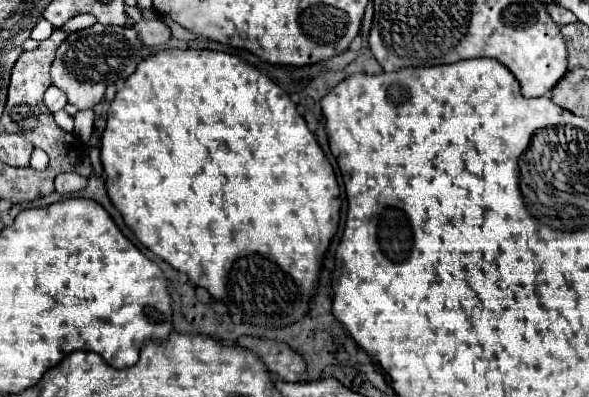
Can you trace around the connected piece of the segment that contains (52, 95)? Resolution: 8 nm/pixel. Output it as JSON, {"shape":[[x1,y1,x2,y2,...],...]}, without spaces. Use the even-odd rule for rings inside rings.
{"shape":[[49,86,47,92,45,92,45,100,43,100,43,102,45,102,45,106,47,106,51,112,57,112,57,110,61,110,61,108,67,104,67,96,65,96,63,90]]}

